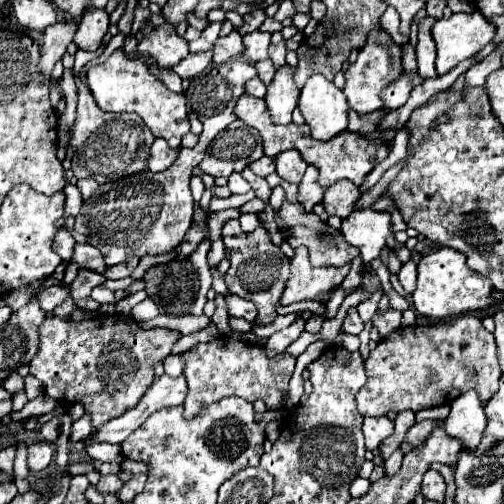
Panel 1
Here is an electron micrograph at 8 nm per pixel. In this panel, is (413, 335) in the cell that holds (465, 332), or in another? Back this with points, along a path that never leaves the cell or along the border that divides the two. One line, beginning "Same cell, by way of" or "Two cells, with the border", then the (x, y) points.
Same cell, by way of (437, 339)

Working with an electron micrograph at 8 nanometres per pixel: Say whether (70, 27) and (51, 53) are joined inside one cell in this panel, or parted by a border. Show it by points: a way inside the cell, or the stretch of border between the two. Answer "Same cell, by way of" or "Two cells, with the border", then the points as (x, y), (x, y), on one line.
Same cell, by way of (59, 40)

